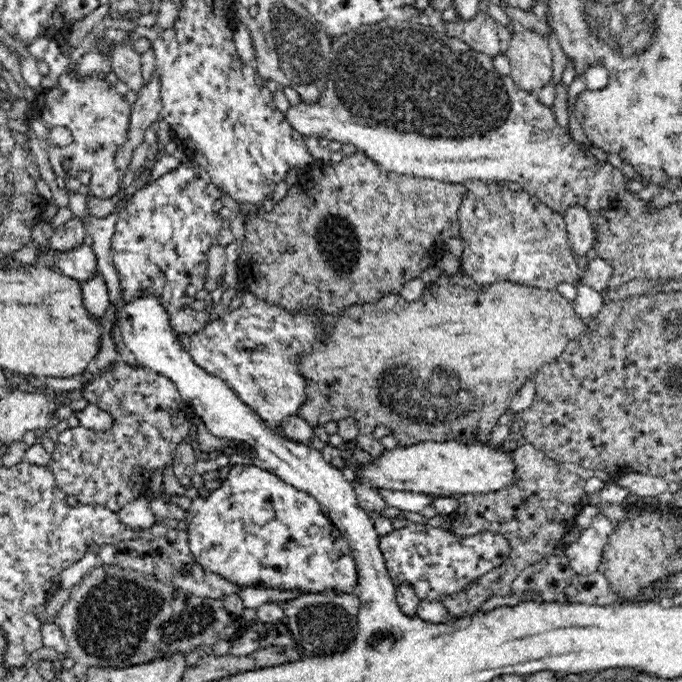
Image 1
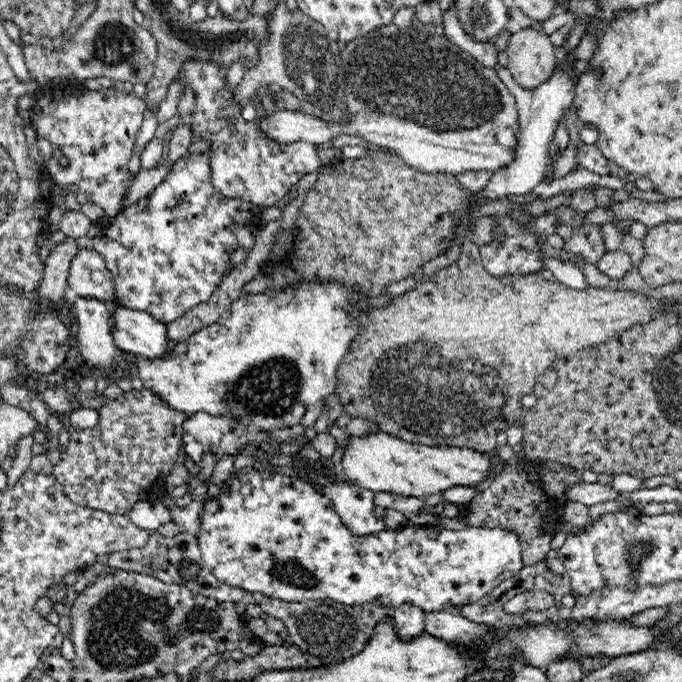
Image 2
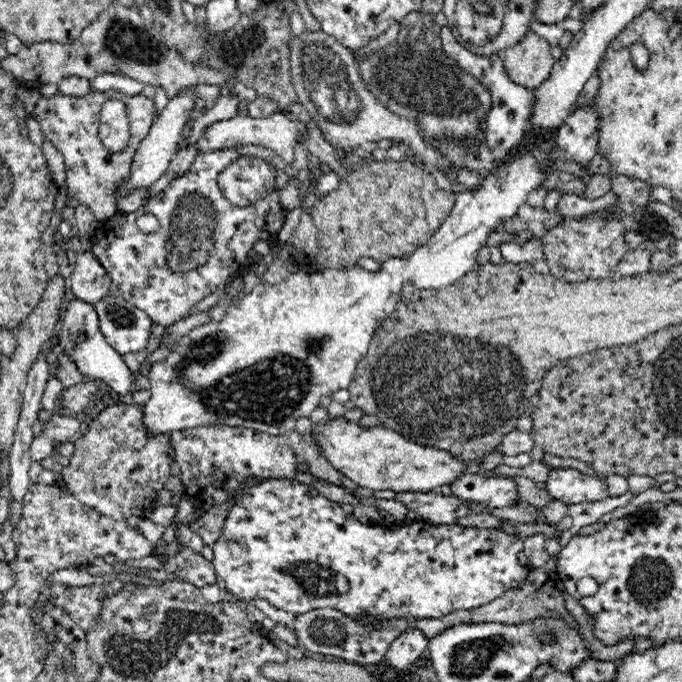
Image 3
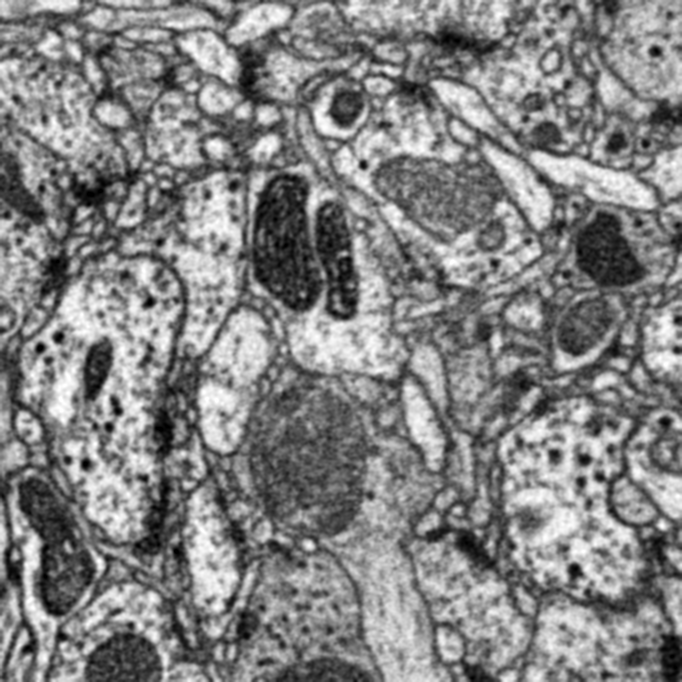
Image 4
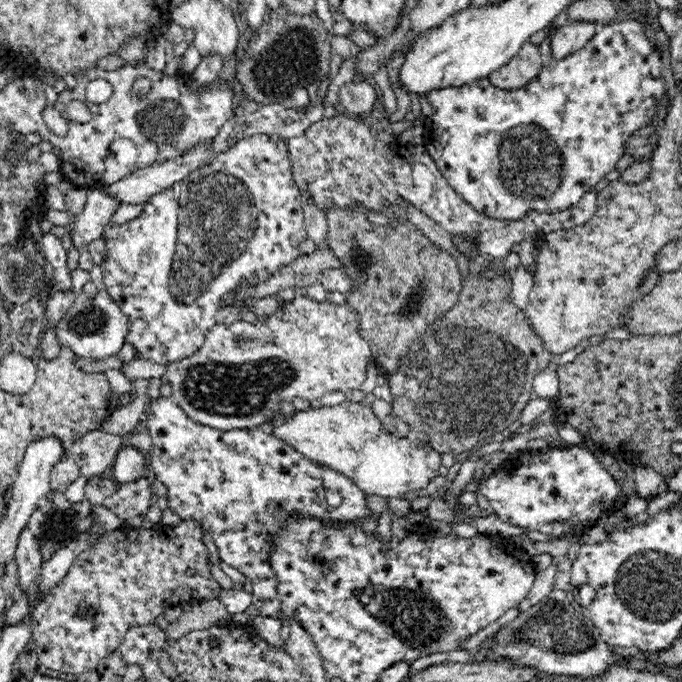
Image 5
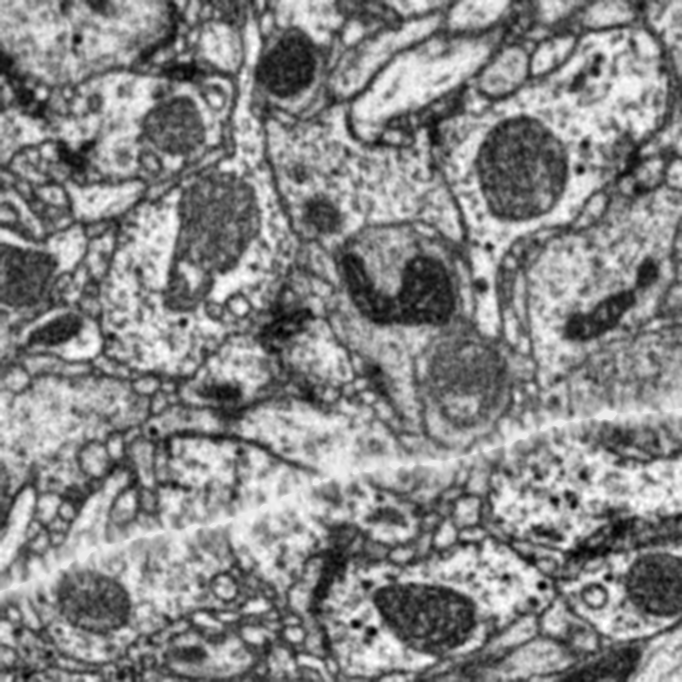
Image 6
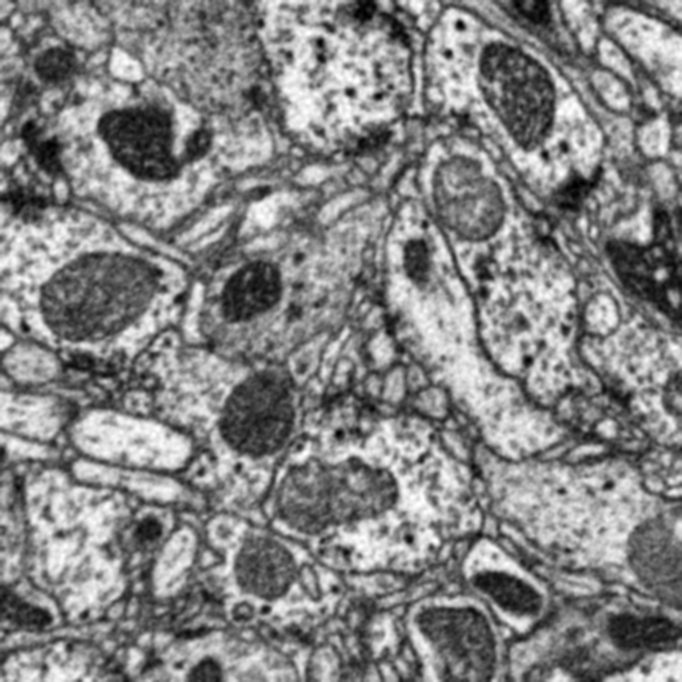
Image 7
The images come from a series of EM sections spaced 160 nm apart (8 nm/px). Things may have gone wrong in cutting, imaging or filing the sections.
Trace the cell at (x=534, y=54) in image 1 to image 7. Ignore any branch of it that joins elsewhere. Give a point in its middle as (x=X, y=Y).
(x=30, y=362)

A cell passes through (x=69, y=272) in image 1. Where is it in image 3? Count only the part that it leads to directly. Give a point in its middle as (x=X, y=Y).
(x=90, y=282)

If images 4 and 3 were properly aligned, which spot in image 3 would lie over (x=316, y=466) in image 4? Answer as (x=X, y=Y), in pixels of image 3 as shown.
(x=464, y=376)

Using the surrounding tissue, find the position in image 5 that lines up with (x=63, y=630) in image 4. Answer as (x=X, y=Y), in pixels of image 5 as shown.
(x=607, y=641)

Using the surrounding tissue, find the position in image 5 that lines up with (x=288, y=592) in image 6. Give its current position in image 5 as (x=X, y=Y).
(x=282, y=594)

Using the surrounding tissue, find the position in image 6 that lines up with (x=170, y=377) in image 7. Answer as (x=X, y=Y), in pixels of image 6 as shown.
(x=405, y=180)

